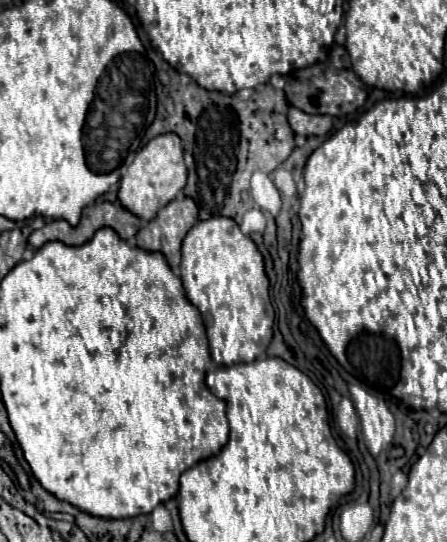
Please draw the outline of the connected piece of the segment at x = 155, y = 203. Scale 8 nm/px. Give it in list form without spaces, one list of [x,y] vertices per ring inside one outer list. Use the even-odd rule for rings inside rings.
[[[162,134],[152,138],[128,166],[126,174],[120,180],[118,202],[142,220],[152,220],[156,212],[174,200],[186,184],[186,166],[182,158],[182,144],[176,134]]]

